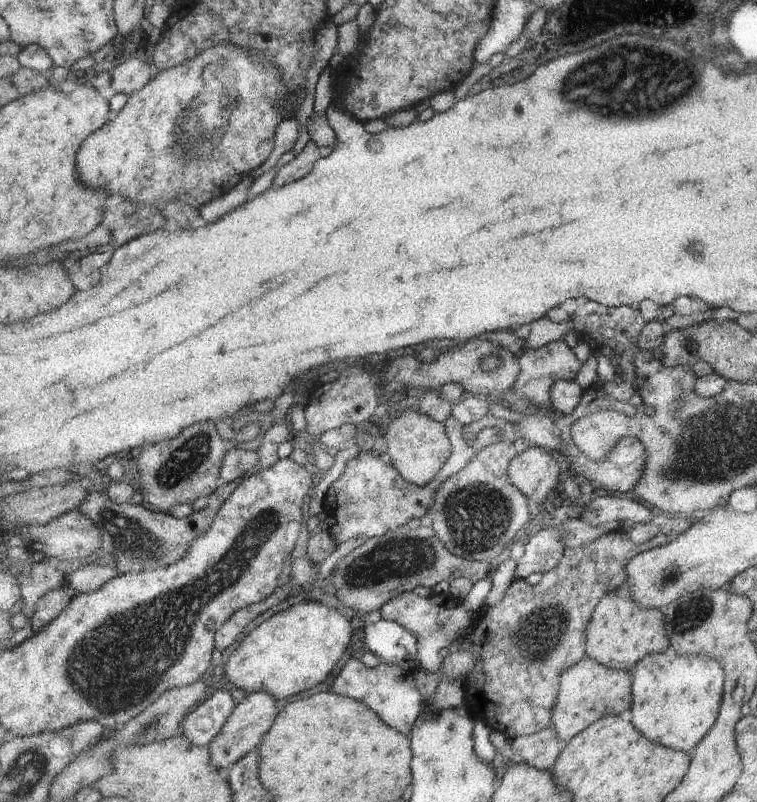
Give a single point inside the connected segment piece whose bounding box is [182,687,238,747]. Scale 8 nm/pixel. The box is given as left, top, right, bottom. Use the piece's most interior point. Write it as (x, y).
(202, 726)

